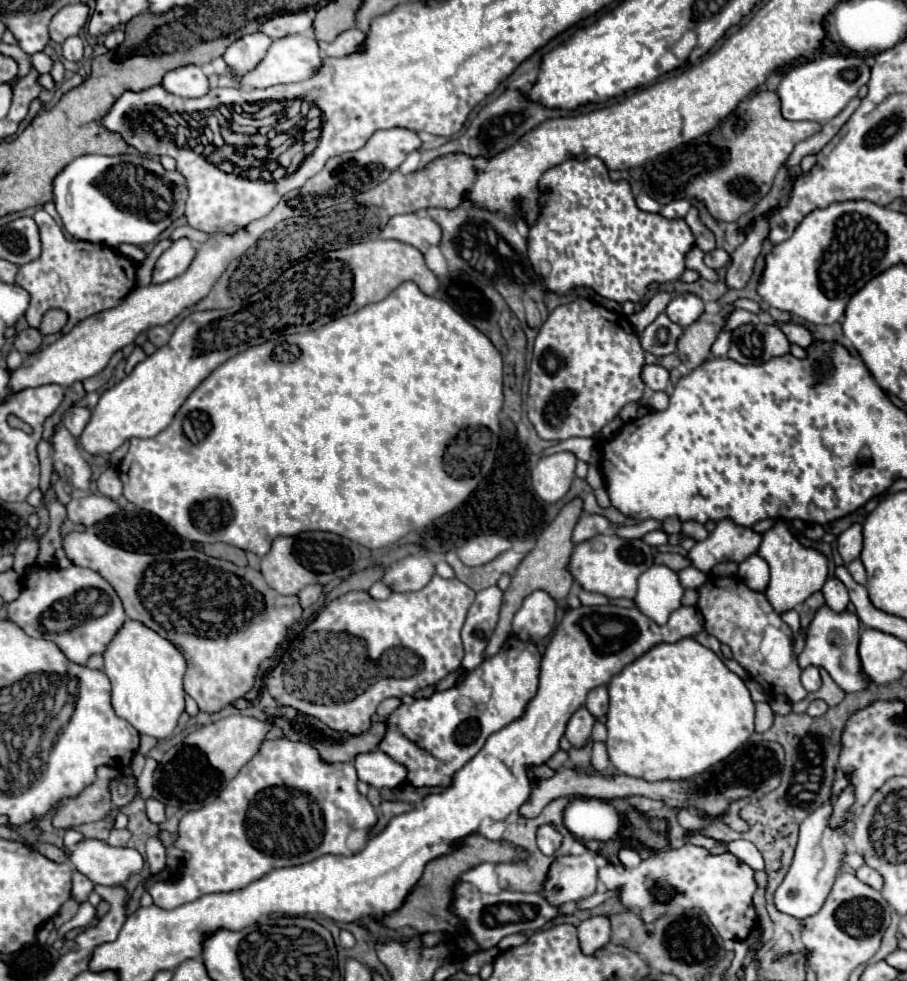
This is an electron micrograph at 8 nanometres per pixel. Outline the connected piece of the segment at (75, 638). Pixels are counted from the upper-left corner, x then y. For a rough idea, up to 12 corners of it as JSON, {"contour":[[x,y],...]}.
{"contour":[[82,566],[30,568],[8,618],[86,664],[126,622]]}

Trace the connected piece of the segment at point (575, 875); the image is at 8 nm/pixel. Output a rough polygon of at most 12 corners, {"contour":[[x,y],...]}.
{"contour":[[590,854],[558,856],[542,896],[564,906],[592,896],[598,868]]}

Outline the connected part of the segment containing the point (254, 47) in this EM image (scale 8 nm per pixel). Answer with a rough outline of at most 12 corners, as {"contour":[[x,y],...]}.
{"contour":[[262,32],[236,40],[224,54],[234,76],[254,70],[272,40]]}

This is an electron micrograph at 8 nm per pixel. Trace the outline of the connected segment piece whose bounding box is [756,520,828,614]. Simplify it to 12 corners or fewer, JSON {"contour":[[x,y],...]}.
{"contour":[[784,520],[762,534],[778,614],[822,590],[828,558]]}

